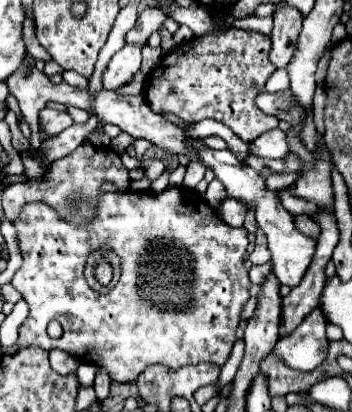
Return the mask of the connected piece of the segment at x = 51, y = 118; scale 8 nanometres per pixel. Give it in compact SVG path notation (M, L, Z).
M43 108L39 112L39 122L43 124L47 134L59 134L61 130L65 130L67 126L73 124L73 118L67 112L57 112L51 108Z

